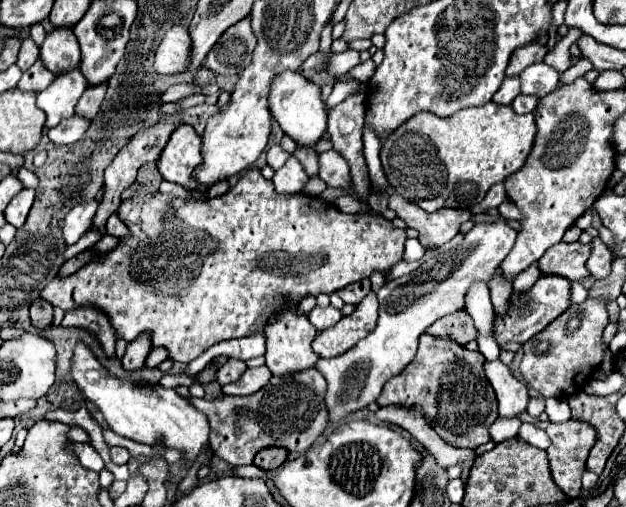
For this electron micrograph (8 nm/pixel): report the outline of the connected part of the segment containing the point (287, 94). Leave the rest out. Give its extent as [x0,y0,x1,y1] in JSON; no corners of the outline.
[269,71,327,147]

